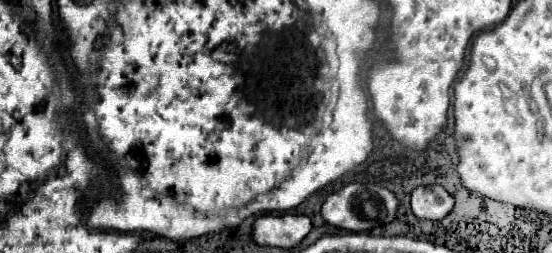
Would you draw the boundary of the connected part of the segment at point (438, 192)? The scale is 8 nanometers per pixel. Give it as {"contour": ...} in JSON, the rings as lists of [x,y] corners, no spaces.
{"contour":[[[440,184],[418,186],[412,192],[412,212],[424,220],[442,220],[454,208],[454,196]]]}

